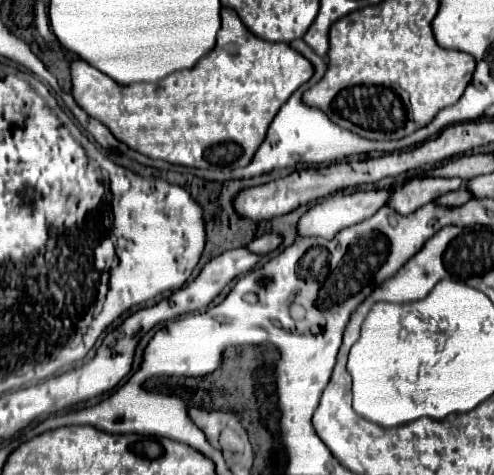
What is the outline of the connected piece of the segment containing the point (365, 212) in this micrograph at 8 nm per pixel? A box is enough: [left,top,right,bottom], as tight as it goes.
[298,185,396,239]

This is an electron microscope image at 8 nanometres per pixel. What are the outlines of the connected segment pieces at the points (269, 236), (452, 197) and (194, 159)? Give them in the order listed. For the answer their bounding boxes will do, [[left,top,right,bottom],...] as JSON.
[[248,233,282,253],[436,185,472,207],[70,7,314,169]]

